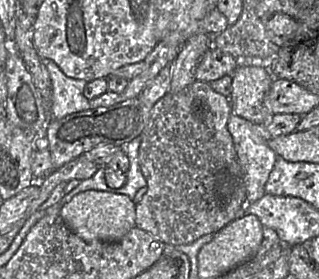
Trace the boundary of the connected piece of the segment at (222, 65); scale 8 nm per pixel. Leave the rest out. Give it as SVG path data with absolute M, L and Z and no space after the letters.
M213 45L205 52L195 70L195 79L210 83L227 74L232 76L237 59Z

